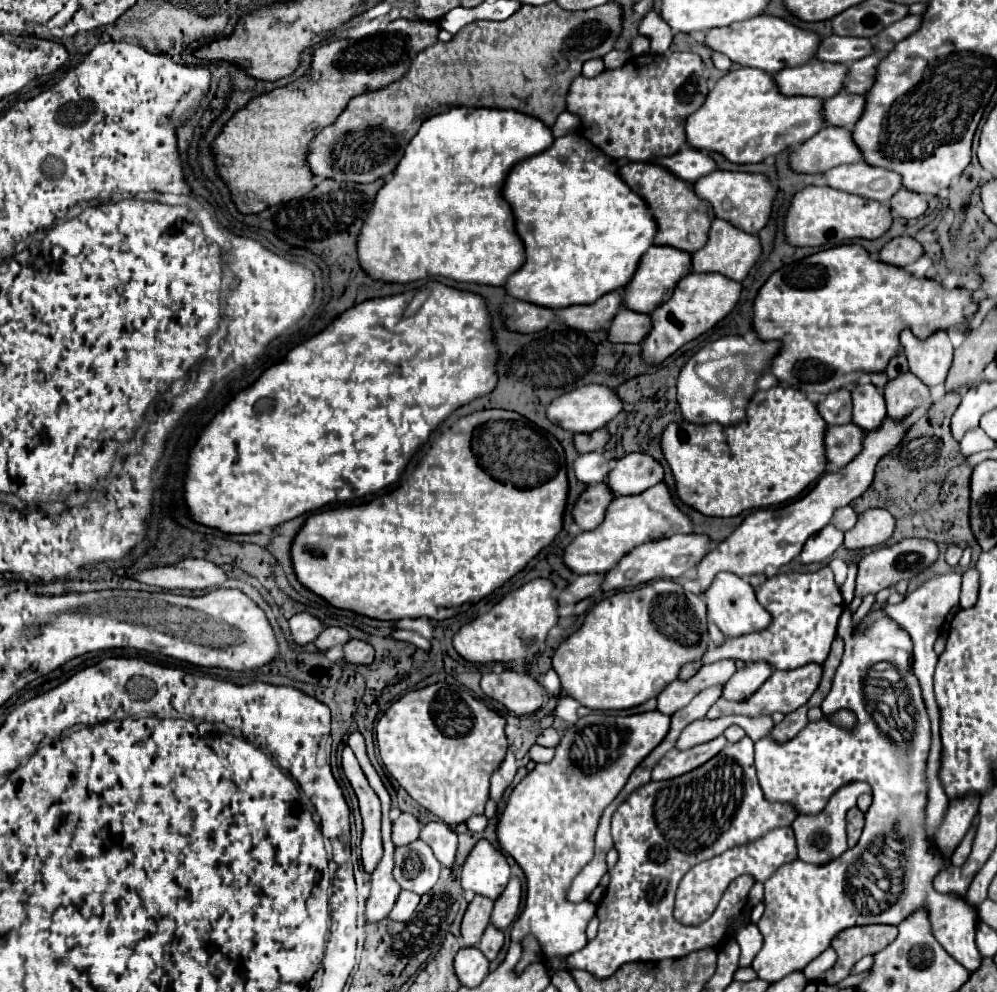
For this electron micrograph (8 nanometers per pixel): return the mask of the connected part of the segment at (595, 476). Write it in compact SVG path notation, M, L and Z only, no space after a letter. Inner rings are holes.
M590 452L580 454L574 460L574 474L584 484L598 484L604 482L608 472L612 468L612 462L602 452Z

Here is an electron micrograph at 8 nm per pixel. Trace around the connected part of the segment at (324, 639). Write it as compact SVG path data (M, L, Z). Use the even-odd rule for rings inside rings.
M326 628L314 642L314 646L320 650L320 652L326 652L328 648L332 646L338 646L338 644L344 644L346 640L350 640L350 634L344 630L344 628Z

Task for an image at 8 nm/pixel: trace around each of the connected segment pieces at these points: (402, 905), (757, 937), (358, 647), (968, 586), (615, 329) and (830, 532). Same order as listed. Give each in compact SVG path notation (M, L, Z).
M402 890L398 900L396 900L396 904L394 904L394 908L392 908L392 912L390 912L390 918L392 920L406 920L406 918L410 918L410 914L416 910L418 902L420 902L418 894Z
M746 924L746 926L742 926L742 928L736 932L736 942L738 942L740 948L742 948L738 966L740 966L740 968L746 968L746 966L752 964L754 956L756 956L756 954L760 952L760 948L762 948L762 934L760 934L760 930L758 930L754 924Z
M350 640L344 644L344 660L348 664L372 664L374 648L362 640Z
M968 568L962 576L962 594L960 594L960 606L974 606L978 598L978 570Z
M622 308L614 316L614 322L610 322L606 332L608 332L610 342L640 344L642 338L646 338L648 330L650 330L650 316L648 314L636 314L632 310Z
M828 524L828 526L822 528L818 534L814 534L814 536L808 538L808 542L806 542L804 548L802 548L800 560L802 560L804 564L822 562L822 560L830 558L830 556L842 546L842 540L844 540L844 532L838 530L836 526Z

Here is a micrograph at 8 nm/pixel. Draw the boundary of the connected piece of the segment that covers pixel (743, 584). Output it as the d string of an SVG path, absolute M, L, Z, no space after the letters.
M730 572L718 574L714 582L708 586L708 590L702 592L702 596L706 598L706 604L708 604L708 618L722 630L726 638L758 632L766 628L766 624L772 620L770 614L756 600L754 588L744 578L738 578L736 574L730 574Z

